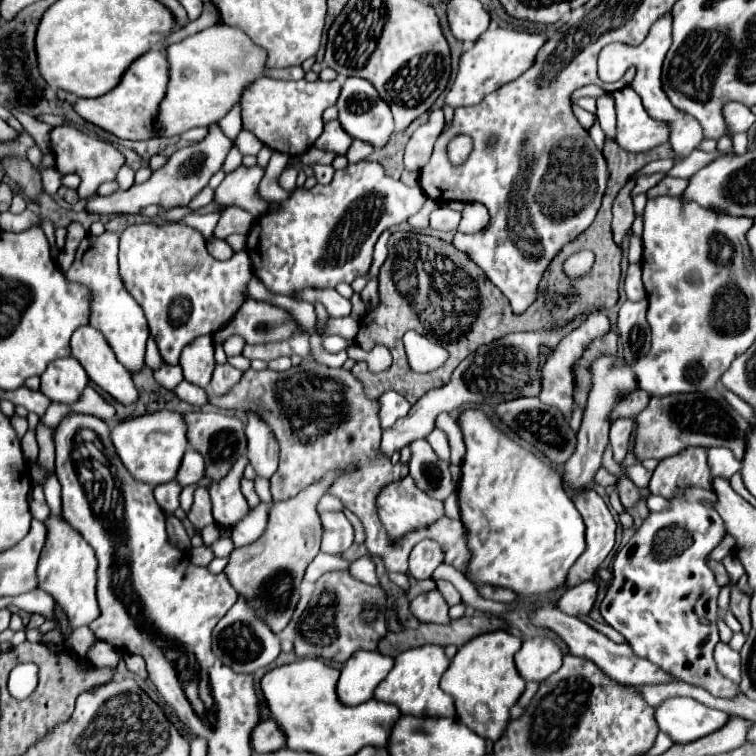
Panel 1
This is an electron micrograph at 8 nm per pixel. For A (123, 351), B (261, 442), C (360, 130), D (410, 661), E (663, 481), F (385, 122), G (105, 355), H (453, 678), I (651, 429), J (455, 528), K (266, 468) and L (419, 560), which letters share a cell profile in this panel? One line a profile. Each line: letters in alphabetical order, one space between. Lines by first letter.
A
B K
C F
D
E
G
H
I
J
L

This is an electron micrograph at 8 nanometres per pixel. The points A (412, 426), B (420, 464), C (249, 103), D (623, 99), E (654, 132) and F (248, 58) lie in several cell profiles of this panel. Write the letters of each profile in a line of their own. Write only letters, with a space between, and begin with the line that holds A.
A
B
C
D E
F

